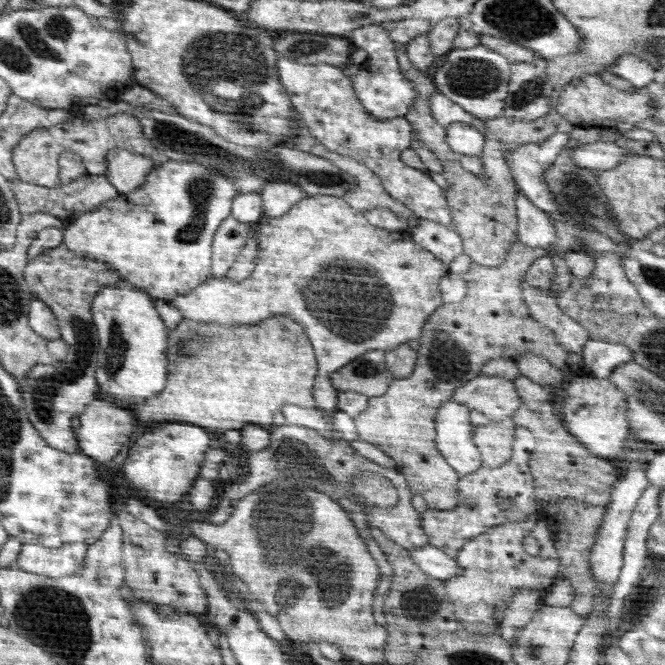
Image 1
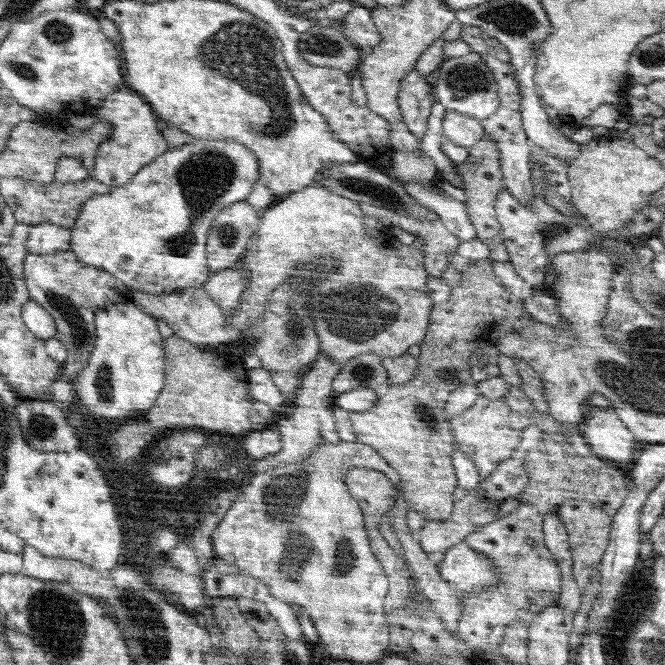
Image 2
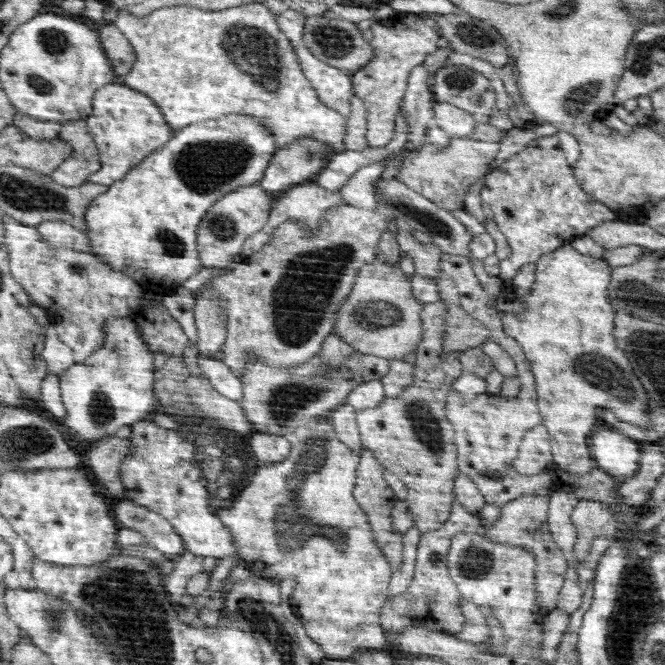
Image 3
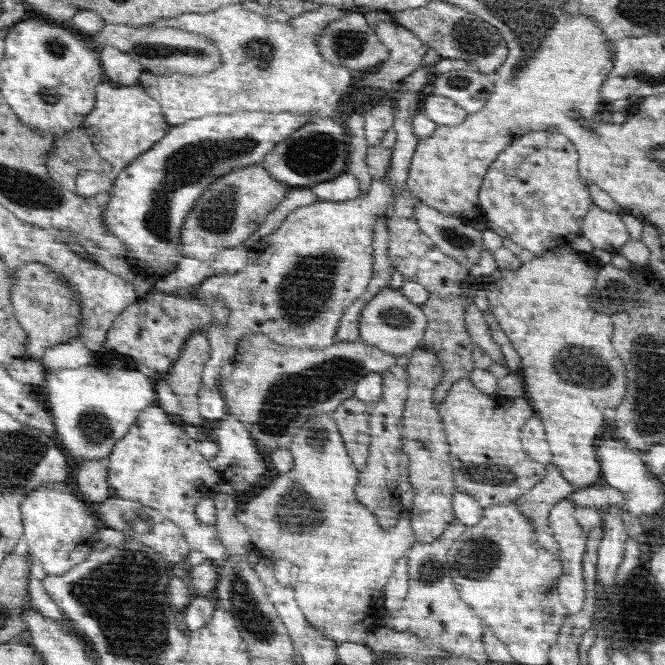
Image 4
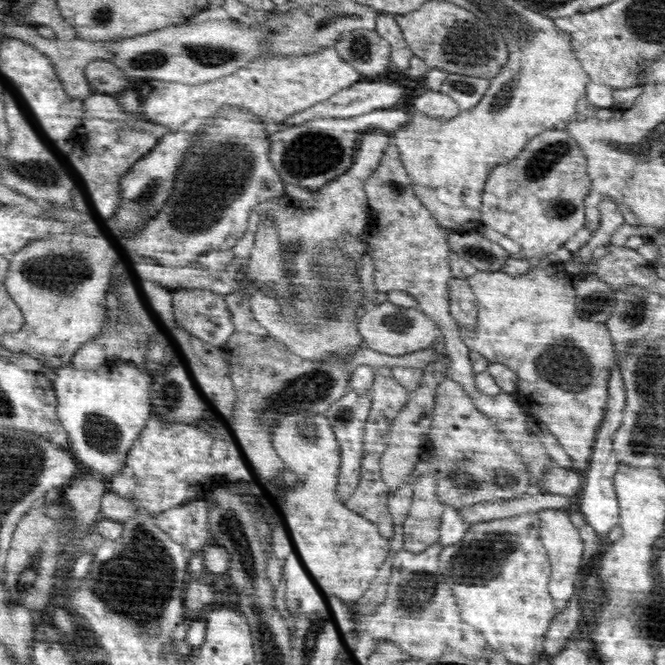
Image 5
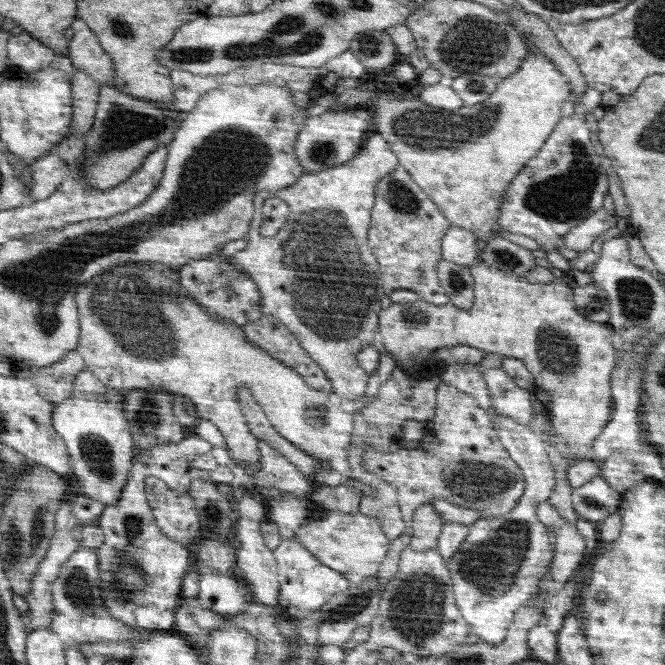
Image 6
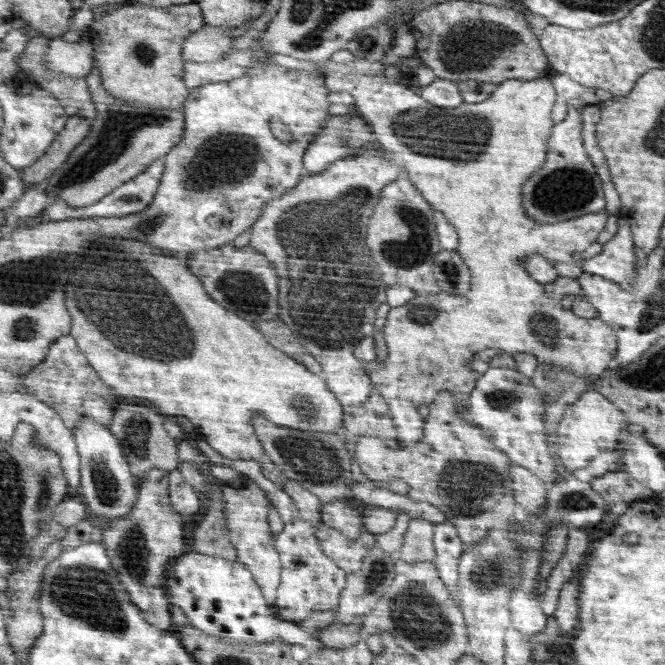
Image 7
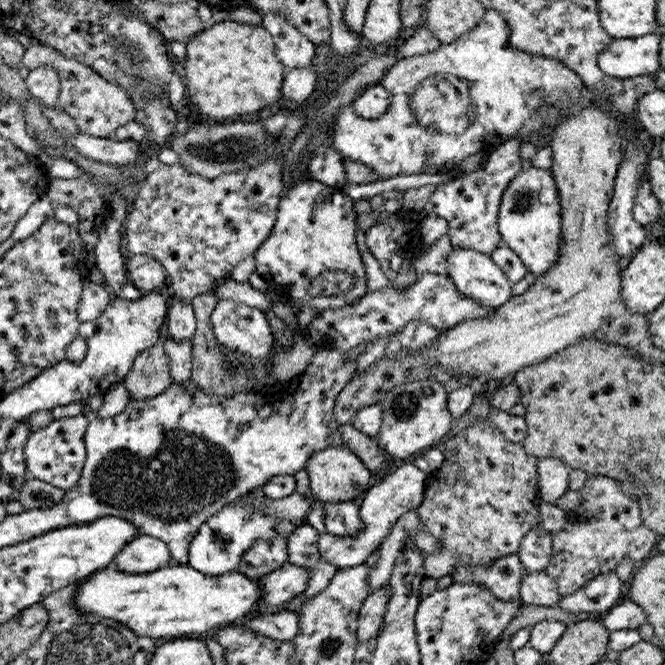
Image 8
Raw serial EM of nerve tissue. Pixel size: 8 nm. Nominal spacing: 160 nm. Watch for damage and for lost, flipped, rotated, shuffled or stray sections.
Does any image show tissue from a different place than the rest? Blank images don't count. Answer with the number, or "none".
8

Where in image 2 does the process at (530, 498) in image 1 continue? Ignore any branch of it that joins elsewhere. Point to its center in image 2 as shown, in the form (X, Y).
(497, 497)

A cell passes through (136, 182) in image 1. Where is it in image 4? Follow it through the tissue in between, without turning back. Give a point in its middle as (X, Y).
(126, 122)

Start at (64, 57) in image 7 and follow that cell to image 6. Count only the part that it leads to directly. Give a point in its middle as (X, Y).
(86, 53)

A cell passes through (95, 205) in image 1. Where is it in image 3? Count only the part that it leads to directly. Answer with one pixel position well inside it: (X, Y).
(29, 197)

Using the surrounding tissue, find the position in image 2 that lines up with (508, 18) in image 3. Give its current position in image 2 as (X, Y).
(508, 18)

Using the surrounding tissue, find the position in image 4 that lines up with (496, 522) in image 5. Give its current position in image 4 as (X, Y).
(502, 518)

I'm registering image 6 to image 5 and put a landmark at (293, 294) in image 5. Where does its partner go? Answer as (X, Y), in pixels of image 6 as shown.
(303, 288)

